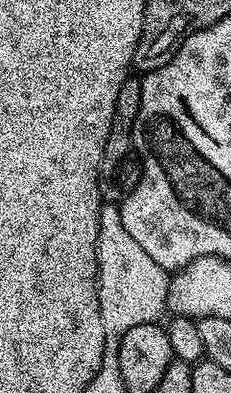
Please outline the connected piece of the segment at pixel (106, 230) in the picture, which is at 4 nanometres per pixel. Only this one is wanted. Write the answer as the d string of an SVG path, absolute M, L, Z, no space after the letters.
M105 202L100 209L100 236L96 239L96 261L96 288L100 298L102 325L106 329L106 351L109 356L115 357L122 337L126 337L126 333L134 329L134 325L160 323L165 318L170 275L162 269L162 265L158 265L158 261L154 261L154 257L146 254L146 249L142 249L138 241L134 241L132 234L126 230L126 225L122 225L122 213L115 202Z

